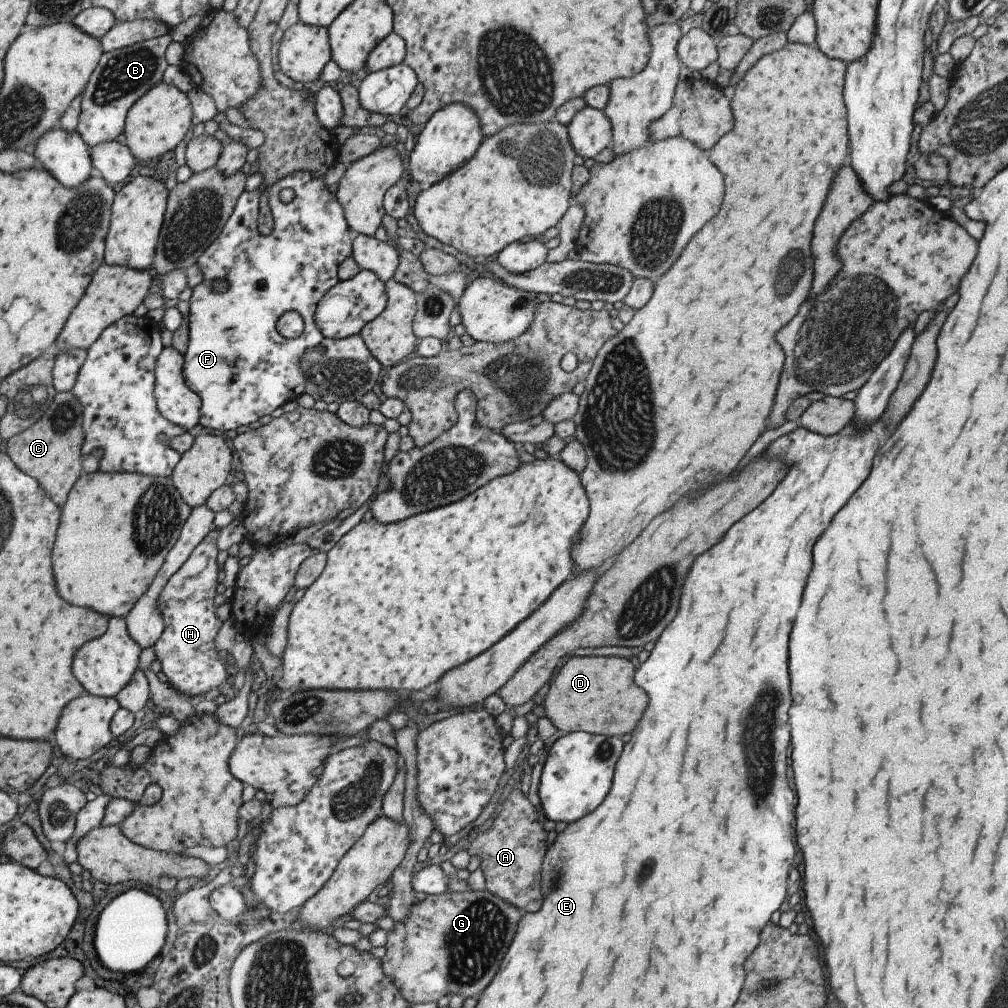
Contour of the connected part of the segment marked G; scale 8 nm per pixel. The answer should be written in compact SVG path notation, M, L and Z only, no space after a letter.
M466 890L463 892L449 892L445 891L438 895L427 895L424 900L416 900L409 907L407 918L402 921L393 923L391 930L386 932L386 941L384 944L385 954L380 958L381 968L383 974L391 981L391 984L399 991L399 994L403 997L405 1002L421 1003L438 1001L441 997L453 996L453 994L459 994L464 999L471 996L479 996L479 992L483 992L483 988L491 982L491 978L495 976L497 968L499 968L499 962L503 958L503 952L507 952L507 944L511 942L513 938L513 932L515 932L515 924L517 920L521 918L523 912L519 912L517 908L513 908L510 904L503 902L500 898L492 895L489 891L472 891Z

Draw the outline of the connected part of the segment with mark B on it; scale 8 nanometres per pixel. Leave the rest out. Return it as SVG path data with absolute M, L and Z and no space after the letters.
M170 31L156 39L141 41L125 48L101 53L97 66L89 75L83 88L76 131L81 140L91 148L103 141L117 138L124 132L124 120L129 107L143 96L147 89L159 84L166 67L165 47L169 44Z

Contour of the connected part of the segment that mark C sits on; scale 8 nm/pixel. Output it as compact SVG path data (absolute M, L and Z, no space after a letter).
M71 391L56 392L50 405L31 426L7 439L5 450L11 462L33 477L55 504L63 504L73 482L81 474L83 439L82 406Z

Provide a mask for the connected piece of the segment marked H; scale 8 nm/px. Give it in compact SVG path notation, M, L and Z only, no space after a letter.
M213 527L203 540L191 551L187 560L177 569L174 575L167 580L162 591L156 598L156 605L163 621L163 630L152 646L155 659L159 660L160 671L166 676L166 682L176 692L186 695L191 700L200 698L212 688L218 688L226 679L226 662L223 653L216 653L213 649L213 639L221 626L213 612L213 597L220 591L220 573L217 571L216 556L218 553L215 540L219 528Z

